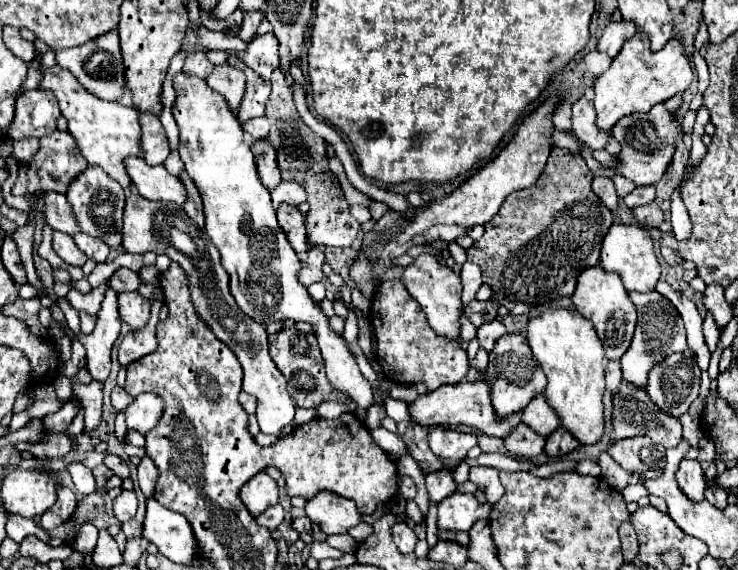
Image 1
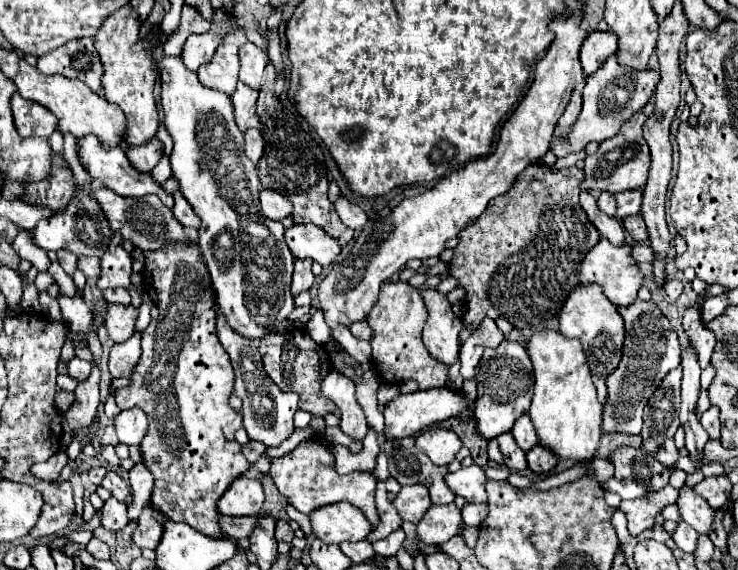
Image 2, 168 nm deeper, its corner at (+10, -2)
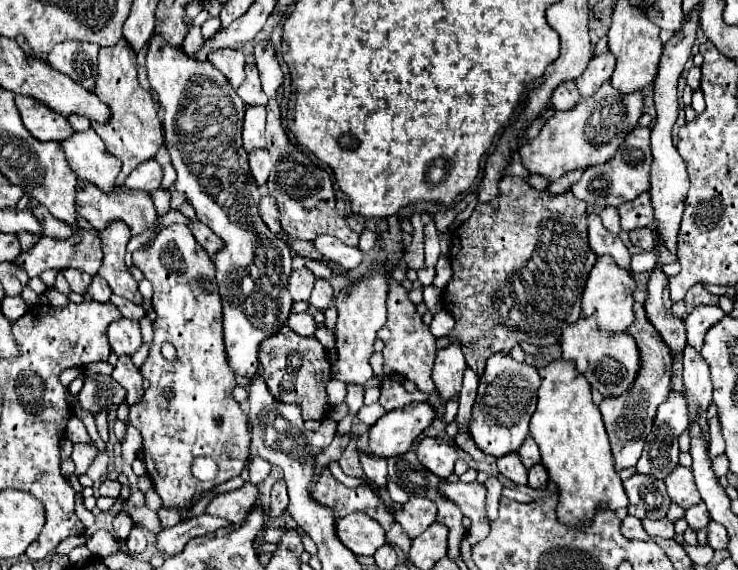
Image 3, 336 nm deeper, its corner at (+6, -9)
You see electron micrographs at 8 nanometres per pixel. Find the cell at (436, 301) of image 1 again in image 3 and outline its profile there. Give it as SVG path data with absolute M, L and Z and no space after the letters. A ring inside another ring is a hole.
M458 343L448 345L446 349L438 349L436 363L432 369L432 379L442 403L448 403L452 397L458 397L462 389L464 369L466 361L462 355L462 347L458 347Z

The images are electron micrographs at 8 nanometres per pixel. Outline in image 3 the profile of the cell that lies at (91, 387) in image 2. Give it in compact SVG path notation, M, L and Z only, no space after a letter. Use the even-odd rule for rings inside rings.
M74 445L72 461L74 461L74 465L76 465L76 469L74 469L74 475L76 475L76 477L86 475L86 471L88 471L88 467L92 465L96 453L98 453L96 445Z

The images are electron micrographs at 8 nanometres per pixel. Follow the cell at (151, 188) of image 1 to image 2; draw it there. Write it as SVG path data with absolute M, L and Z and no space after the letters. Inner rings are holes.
M86 136L82 142L78 142L78 158L82 160L84 168L90 172L92 178L100 180L106 188L114 190L116 194L124 196L124 198L142 198L146 194L156 194L168 208L174 206L174 200L172 200L172 194L168 194L148 172L140 172L140 170L134 170L124 154L122 148L114 148L114 150L104 150L100 146L100 142L94 138L94 136Z

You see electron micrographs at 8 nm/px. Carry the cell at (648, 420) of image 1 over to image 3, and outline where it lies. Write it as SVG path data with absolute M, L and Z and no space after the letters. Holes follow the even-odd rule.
M678 465L678 469L674 469L674 473L670 473L670 477L664 483L668 487L670 499L678 503L682 509L690 509L700 503L698 489L694 485L694 475L690 467Z

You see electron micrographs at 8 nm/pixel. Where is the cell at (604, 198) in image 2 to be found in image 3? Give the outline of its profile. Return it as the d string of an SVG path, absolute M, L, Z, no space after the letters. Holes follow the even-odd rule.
M606 207L606 209L600 213L600 219L602 219L602 225L604 225L610 233L614 233L614 235L620 233L620 217L618 217L616 207Z

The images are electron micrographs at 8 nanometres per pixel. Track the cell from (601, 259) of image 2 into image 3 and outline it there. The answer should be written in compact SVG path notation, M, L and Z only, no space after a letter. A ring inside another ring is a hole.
M600 257L596 261L596 265L592 267L586 287L584 287L582 315L584 317L594 315L598 321L598 329L606 335L624 333L630 327L630 323L634 321L634 311L632 311L632 305L634 305L632 291L634 289L636 289L636 283L630 273L626 273L624 269L618 269L618 265L614 265L612 257Z

